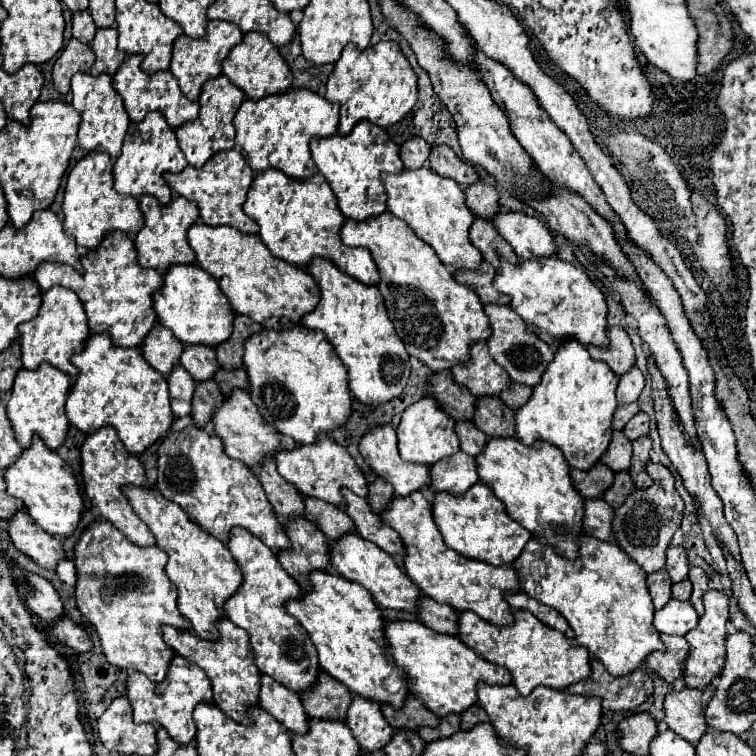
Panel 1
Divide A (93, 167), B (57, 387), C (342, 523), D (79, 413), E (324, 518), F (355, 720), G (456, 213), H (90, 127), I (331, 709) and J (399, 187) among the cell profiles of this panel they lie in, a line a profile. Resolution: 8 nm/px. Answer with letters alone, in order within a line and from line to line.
A
B
C E
D
F
G J
H
I

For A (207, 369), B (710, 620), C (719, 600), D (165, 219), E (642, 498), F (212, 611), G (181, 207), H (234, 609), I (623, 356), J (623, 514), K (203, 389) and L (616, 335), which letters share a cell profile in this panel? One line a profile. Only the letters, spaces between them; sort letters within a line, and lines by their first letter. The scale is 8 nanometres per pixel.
A
B C
D G
E J
F
H
I L
K

